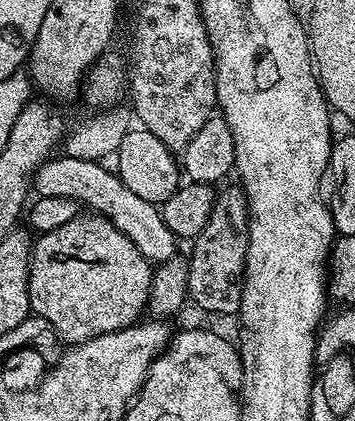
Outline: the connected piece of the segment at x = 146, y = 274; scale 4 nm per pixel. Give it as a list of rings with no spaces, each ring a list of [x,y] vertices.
[[[79,213],[60,229],[41,232],[30,253],[30,310],[40,316],[67,344],[83,343],[104,333],[135,326],[143,318],[150,296],[152,265],[120,229],[97,213]]]

